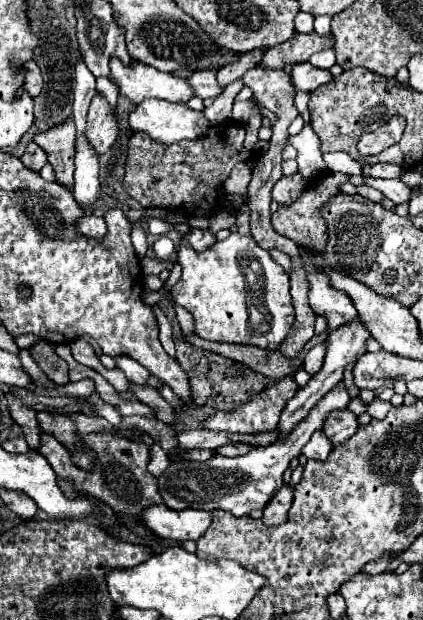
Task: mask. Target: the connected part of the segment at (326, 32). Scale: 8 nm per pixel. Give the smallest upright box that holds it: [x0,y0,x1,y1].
[314,16,332,36]

